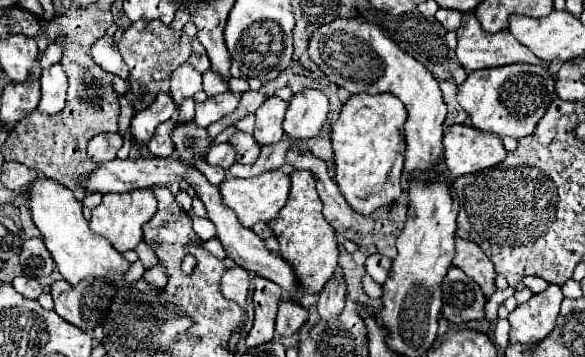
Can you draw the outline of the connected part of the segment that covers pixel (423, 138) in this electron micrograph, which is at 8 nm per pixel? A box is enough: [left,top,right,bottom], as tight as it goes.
[309,18,447,178]

